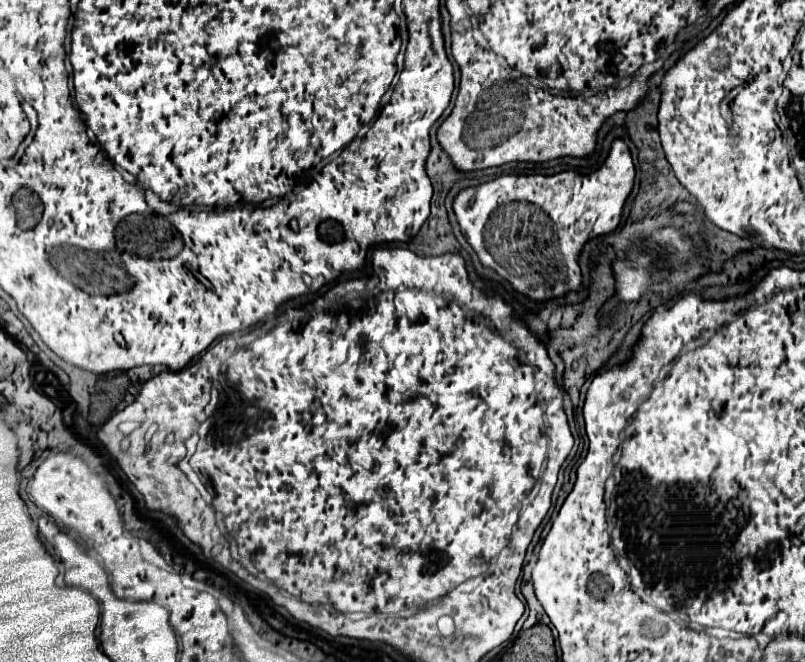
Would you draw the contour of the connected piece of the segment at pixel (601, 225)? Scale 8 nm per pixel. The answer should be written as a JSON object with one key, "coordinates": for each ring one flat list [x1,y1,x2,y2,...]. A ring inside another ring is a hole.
{"coordinates":[[615,139,607,159,599,169,589,173,561,171,555,175,499,175,487,183,461,189,453,199,453,213,483,267,493,269,497,275,509,281,513,289,525,291,529,299,549,301,581,289,583,283,579,269,581,249,589,239,613,233,619,227,625,201,633,191,633,179,635,167,629,147,623,139]]}

